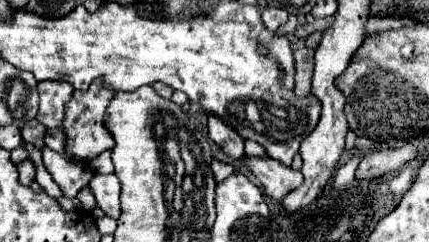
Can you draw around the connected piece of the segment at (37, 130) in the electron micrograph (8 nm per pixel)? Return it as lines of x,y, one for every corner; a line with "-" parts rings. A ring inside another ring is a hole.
30,120
30,122
26,122
22,128
20,128
20,132
22,132
22,140
24,142
30,142
30,144
34,144
34,146
44,146
44,126
42,124
36,124
36,120

